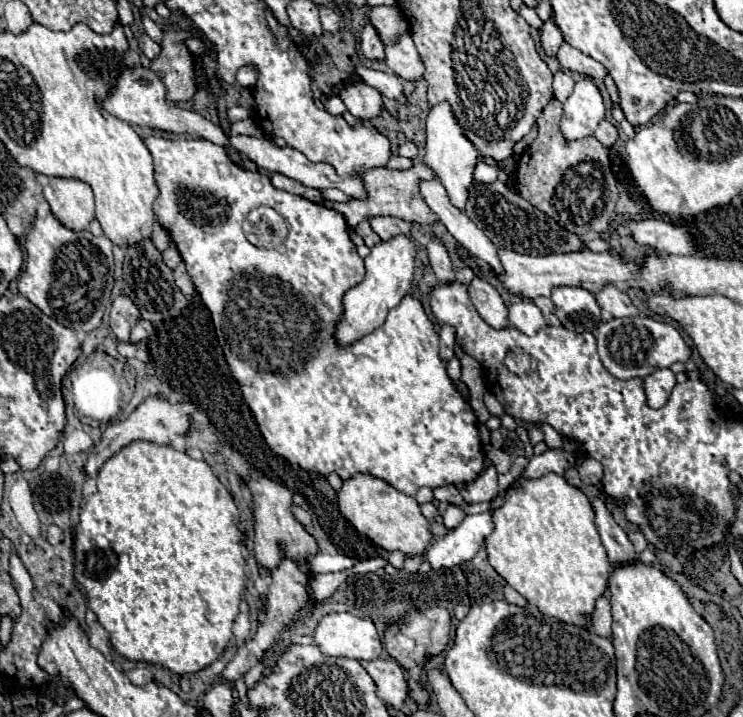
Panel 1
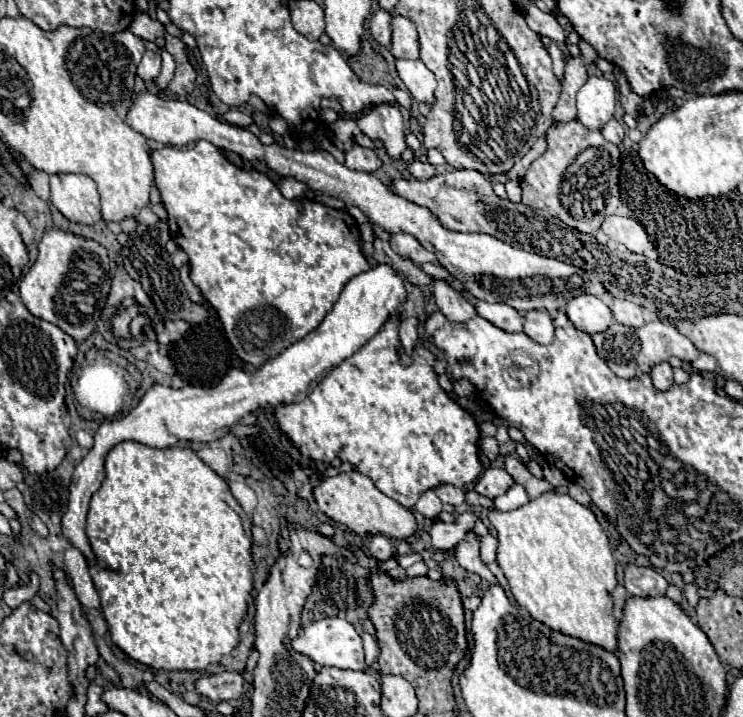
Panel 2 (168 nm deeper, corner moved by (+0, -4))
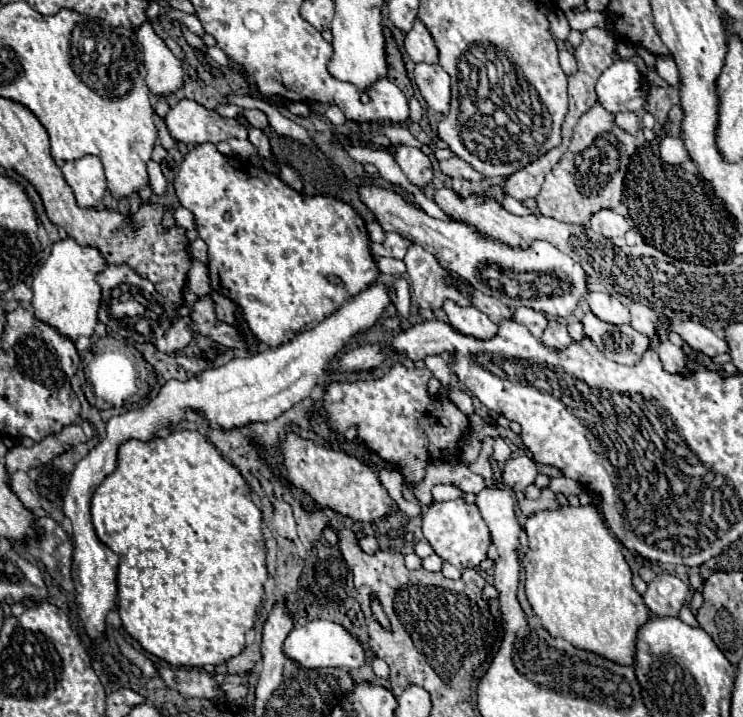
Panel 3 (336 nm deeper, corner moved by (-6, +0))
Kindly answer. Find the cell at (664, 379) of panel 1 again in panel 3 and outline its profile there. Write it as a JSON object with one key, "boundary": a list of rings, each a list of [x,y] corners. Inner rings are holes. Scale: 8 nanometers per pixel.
{"boundary":[[[662,340],[660,346],[658,346],[658,356],[664,364],[664,370],[670,372],[670,374],[678,374],[684,370],[684,364],[686,364],[686,358],[684,358],[684,352],[674,346],[670,340]]]}

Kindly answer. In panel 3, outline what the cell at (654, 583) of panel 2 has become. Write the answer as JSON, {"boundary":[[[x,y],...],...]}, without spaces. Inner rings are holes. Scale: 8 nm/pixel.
{"boundary":[[[660,574],[648,584],[644,602],[650,608],[650,612],[658,618],[678,616],[688,594],[690,594],[690,586],[682,582],[678,576]]]}

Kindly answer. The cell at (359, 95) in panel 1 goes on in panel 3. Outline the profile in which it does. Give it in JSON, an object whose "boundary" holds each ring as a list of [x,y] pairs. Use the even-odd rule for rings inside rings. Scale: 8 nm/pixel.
{"boundary":[[[400,144],[394,152],[394,158],[396,162],[400,164],[402,172],[408,176],[408,180],[418,186],[422,192],[424,188],[432,182],[432,164],[430,164],[430,158],[418,150],[418,148],[412,148],[412,146],[404,146]]]}

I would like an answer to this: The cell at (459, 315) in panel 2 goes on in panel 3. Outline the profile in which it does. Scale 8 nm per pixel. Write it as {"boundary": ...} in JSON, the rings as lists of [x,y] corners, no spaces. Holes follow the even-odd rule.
{"boundary":[[[446,302],[444,310],[448,314],[448,322],[456,332],[466,336],[474,336],[480,340],[490,340],[498,334],[498,326],[476,308],[460,308],[454,302]]]}

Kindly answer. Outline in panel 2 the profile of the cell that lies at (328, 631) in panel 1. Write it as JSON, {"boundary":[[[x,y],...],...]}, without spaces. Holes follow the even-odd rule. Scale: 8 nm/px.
{"boundary":[[[324,618],[318,620],[306,628],[300,630],[298,638],[292,640],[294,650],[306,654],[318,664],[324,666],[336,666],[336,668],[348,668],[348,670],[366,670],[364,662],[364,646],[362,646],[362,636],[356,632],[356,628],[340,618]]]}

